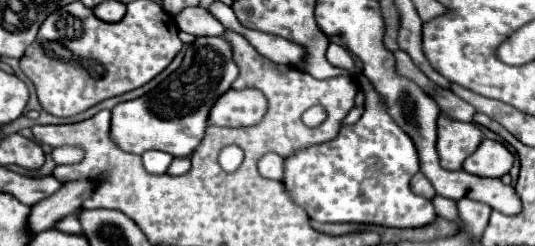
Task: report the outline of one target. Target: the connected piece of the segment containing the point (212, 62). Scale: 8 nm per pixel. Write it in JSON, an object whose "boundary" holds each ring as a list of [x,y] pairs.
{"boundary":[[[198,36],[194,44],[188,46],[180,68],[172,72],[162,84],[136,100],[122,102],[112,108],[112,142],[120,150],[136,154],[144,154],[150,148],[170,152],[172,156],[192,154],[204,136],[212,102],[216,102],[216,98],[232,86],[236,76],[238,66],[232,60],[228,42],[222,36]]]}

